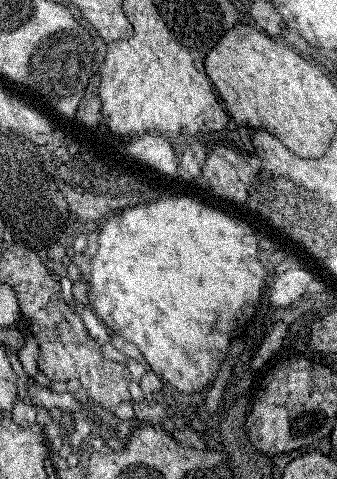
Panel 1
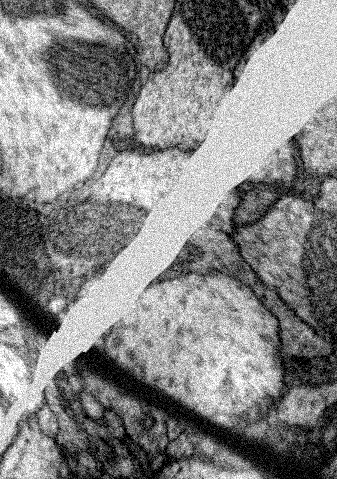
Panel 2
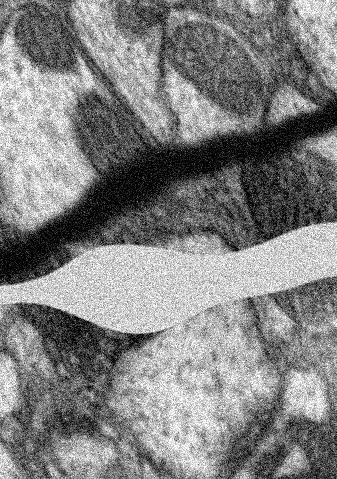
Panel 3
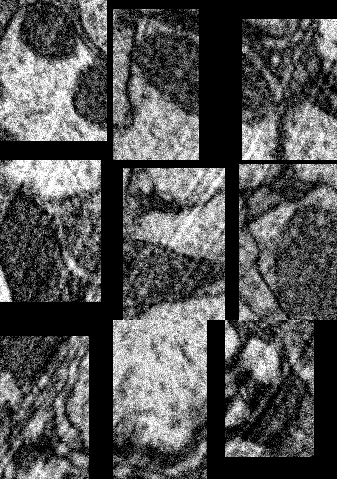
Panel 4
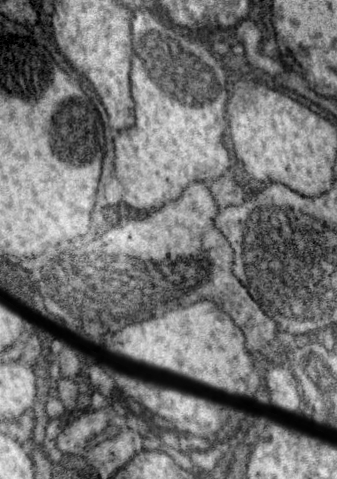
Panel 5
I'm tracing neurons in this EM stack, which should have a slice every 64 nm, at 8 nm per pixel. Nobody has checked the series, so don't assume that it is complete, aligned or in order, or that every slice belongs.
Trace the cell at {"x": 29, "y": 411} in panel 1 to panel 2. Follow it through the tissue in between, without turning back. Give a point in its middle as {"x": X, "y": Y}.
{"x": 48, "y": 422}

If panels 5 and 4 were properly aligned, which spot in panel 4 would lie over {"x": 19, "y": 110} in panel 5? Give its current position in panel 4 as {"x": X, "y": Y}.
{"x": 49, "y": 72}

